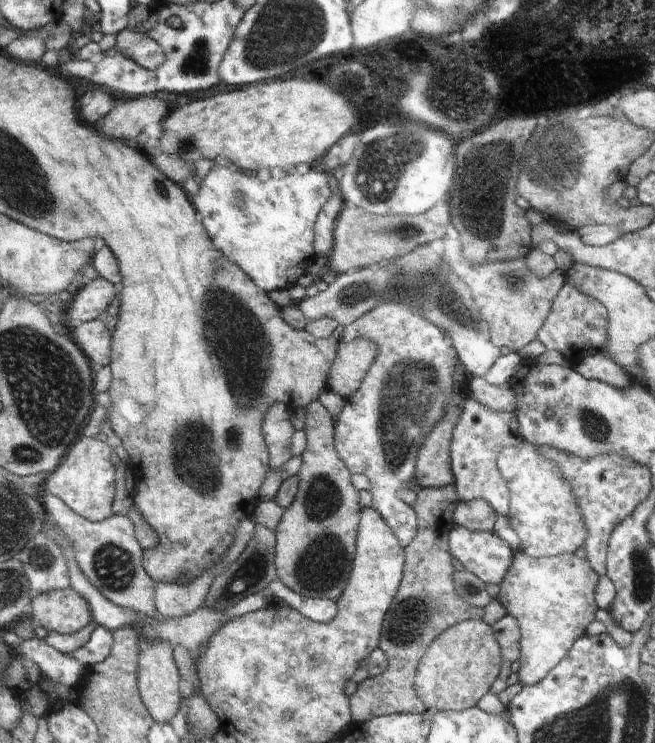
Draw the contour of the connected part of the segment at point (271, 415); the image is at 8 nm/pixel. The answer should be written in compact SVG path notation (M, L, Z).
M276 402L264 414L263 436L270 448L270 468L278 470L292 458L292 434L296 432L290 413L282 402Z

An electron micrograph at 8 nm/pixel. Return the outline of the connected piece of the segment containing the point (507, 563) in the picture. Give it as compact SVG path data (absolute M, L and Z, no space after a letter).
M454 525L448 534L452 557L484 584L500 584L512 566L512 550L492 532L474 532Z

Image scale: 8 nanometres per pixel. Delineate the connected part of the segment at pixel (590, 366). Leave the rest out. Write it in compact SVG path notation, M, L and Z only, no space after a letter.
M602 354L588 356L588 358L584 358L582 362L578 362L572 368L586 378L606 382L606 384L610 384L614 388L626 388L635 381L624 370L624 366L618 366L611 358L606 358Z

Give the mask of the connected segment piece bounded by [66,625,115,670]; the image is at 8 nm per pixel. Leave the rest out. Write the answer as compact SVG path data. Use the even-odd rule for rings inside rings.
M99 625L92 635L91 641L84 648L80 648L72 654L66 654L66 656L80 662L86 670L90 666L98 666L102 662L106 662L114 650L114 645L115 633L109 628Z

